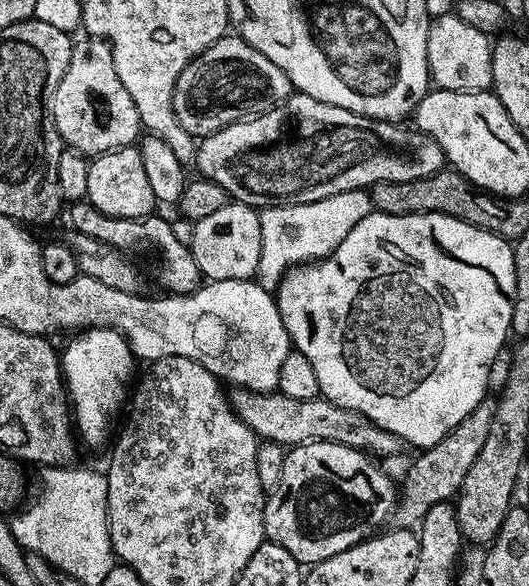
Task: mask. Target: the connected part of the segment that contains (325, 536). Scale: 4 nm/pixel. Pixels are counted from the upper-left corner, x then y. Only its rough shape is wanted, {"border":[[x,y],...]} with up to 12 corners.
{"border":[[289,447],[267,539],[313,564],[389,523],[365,450]]}

